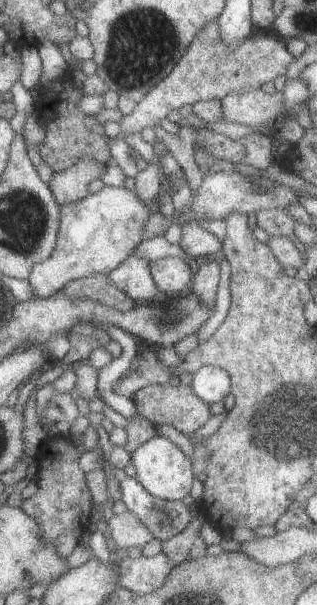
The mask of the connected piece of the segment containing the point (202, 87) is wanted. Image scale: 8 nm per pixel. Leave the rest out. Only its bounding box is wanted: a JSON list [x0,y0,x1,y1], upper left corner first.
[116,19,294,139]

